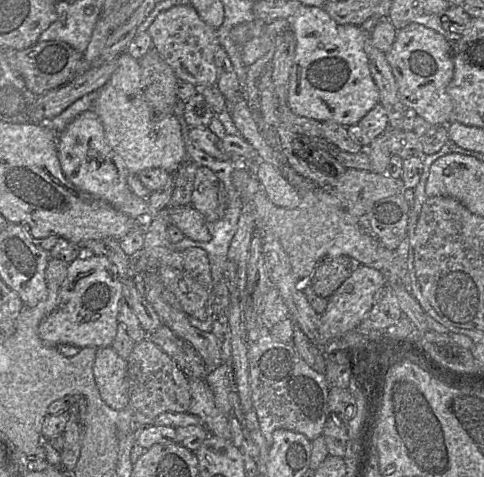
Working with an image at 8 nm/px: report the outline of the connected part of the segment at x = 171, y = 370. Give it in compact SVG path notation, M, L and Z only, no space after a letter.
M146 337L135 344L127 360L130 380L130 405L135 425L145 427L154 424L156 417L166 412L189 411L191 395L189 379L175 361Z

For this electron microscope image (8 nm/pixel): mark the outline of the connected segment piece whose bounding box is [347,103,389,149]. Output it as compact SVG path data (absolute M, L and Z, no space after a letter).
M382 105L374 106L358 123L347 127L356 143L363 149L389 128L388 116Z

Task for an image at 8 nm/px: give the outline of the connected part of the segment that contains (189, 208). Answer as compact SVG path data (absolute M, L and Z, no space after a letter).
M191 204L168 208L168 215L170 224L179 228L185 237L200 242L211 239L208 223Z

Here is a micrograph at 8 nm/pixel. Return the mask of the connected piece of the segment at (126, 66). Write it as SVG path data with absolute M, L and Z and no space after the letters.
M127 52L118 57L118 67L106 85L99 90L99 97L92 108L104 125L106 140L124 161L131 175L150 168L176 172L188 159L186 141L187 124L181 124L174 114L160 114L144 99L142 69L139 60Z

